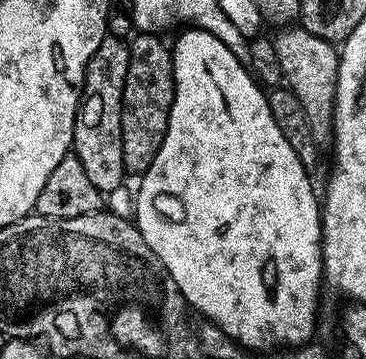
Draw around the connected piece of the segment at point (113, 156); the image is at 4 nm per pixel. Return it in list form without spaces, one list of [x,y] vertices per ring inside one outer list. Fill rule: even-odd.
[[[105,35],[102,43],[98,43],[98,51],[90,55],[90,63],[86,63],[84,72],[84,89],[76,112],[72,149],[85,168],[90,183],[94,183],[102,195],[114,191],[126,181],[122,159],[122,103],[129,67],[127,44],[119,37]]]

